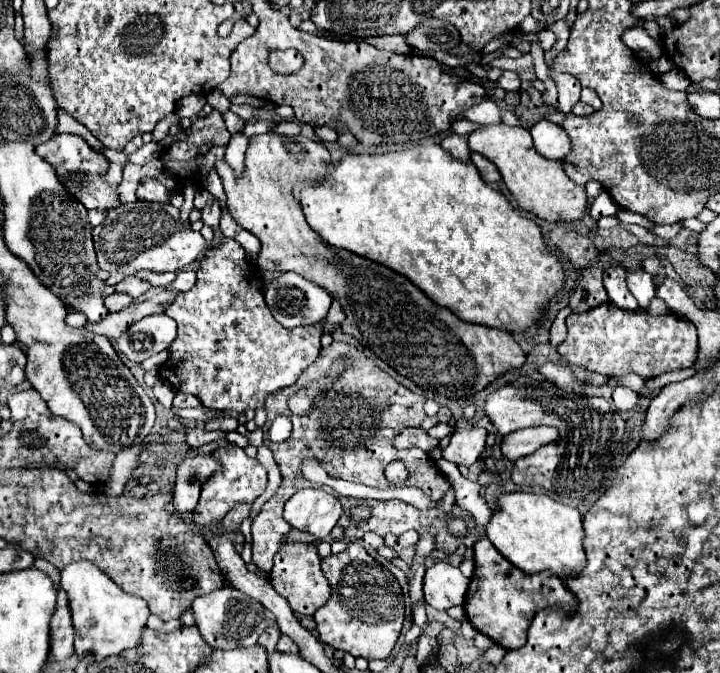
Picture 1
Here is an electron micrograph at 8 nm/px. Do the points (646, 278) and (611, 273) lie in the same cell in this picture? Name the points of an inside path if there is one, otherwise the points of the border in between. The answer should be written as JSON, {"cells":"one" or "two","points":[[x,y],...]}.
{"cells":"two","points":[[625,270],[626,283],[628,289],[630,290],[630,293],[632,293],[632,295],[634,295],[634,297],[638,300],[639,310]]}

